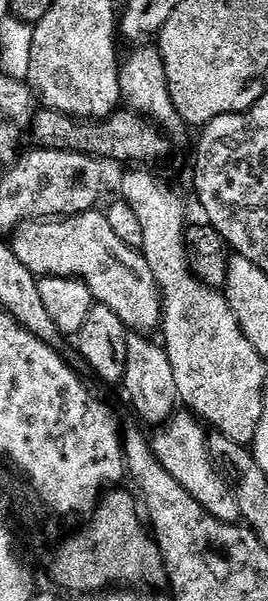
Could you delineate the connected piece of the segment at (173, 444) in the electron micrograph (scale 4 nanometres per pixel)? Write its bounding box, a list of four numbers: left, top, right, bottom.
[153,412,240,524]

